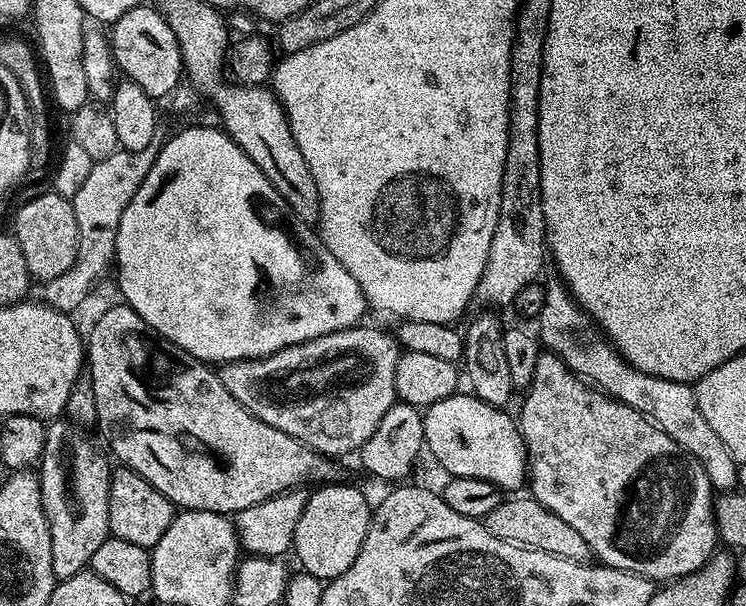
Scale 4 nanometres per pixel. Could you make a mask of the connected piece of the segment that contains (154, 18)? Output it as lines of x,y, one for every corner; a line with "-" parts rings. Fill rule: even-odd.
142,2
122,14
122,18
110,25
110,43
116,67
127,79
138,82
138,86
142,86
142,90
153,98
171,97
182,80
184,60
180,56
178,38
174,38
174,30
170,30
159,10
147,8
147,3

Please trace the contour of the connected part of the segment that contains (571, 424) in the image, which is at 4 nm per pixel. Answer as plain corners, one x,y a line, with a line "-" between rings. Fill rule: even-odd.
541,351
538,358
538,366
534,366
534,378
530,386
523,393
524,401
520,404
520,416
518,412
518,423
522,442
528,451
528,479
527,487
530,489
532,499
542,502
546,510
554,510
558,518
564,519
582,538
586,538
589,553
599,563
610,568
621,568
627,572
633,572
639,576
646,576
653,582
671,582
679,580
681,576
689,576
697,572
702,565
708,563
717,551
718,537
716,535
716,513
714,511
714,489
710,478
706,478
706,470
702,470
693,456
689,456
683,448
680,448
662,429
651,420
647,420
638,410
618,402
613,396
607,396
598,388
593,388
587,380
573,374
553,352

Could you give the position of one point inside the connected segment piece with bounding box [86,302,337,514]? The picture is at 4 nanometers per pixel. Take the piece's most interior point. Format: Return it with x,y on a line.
187,435

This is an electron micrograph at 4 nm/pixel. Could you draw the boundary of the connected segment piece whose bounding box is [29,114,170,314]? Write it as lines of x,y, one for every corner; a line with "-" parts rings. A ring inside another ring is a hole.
164,114
159,115
153,141
145,149
140,151
115,150
116,152
106,158
97,159
93,163
86,181
82,182
82,186
71,197
79,228
78,254
75,256
74,266
66,270
64,274
58,275
57,278
33,283
29,289
29,295
33,301
50,305
59,312
74,314
107,270
109,273
115,259
117,224
121,221
122,212
126,210
138,186
149,173
154,159
161,152
161,146
164,145
169,134
170,127
168,128
167,118

